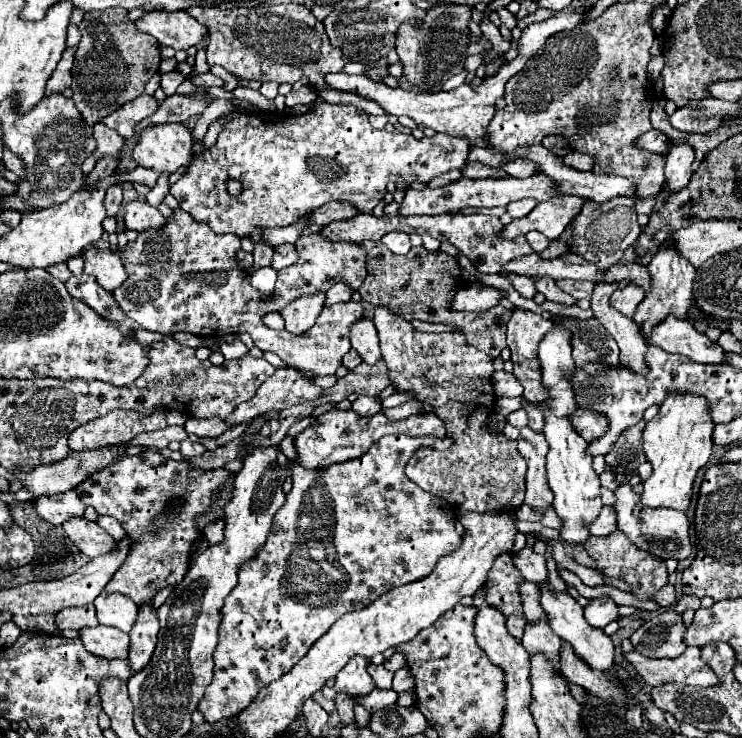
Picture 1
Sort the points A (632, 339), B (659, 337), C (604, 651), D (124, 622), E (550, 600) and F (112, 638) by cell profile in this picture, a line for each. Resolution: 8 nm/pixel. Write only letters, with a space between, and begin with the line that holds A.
A
B
C E
D
F

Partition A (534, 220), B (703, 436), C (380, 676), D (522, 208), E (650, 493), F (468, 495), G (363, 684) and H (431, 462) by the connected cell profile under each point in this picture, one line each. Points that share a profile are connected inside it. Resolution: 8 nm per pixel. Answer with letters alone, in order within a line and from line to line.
A
B E
C
D
F H
G

